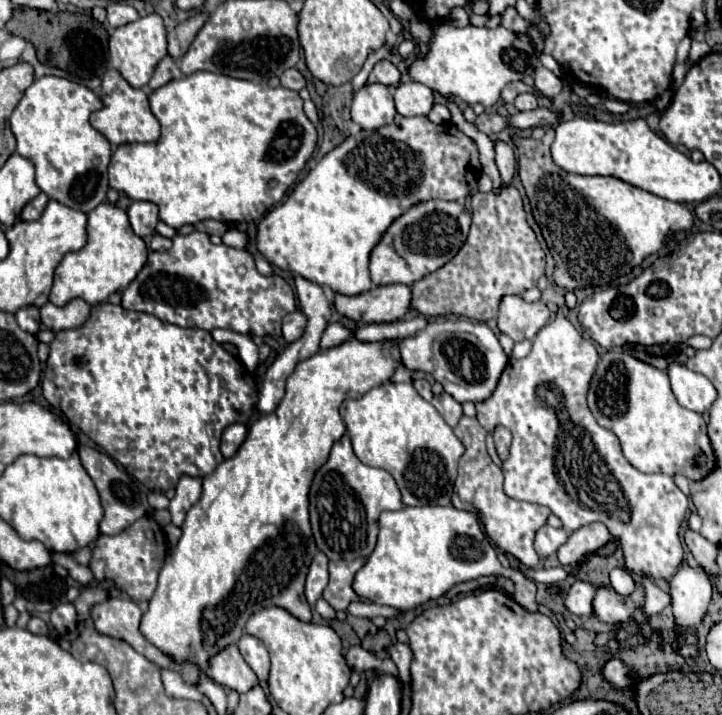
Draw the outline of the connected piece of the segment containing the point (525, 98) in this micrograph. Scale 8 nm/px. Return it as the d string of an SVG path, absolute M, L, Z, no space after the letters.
M520 93L513 104L518 111L530 111L538 107L538 99L532 93Z

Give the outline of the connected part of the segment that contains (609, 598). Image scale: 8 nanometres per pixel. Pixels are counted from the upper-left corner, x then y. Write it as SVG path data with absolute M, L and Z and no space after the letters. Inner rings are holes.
M598 587L594 597L594 613L600 621L612 623L612 625L624 625L632 617L636 609L640 609L644 603L644 589L636 587L632 595L622 597L606 587Z

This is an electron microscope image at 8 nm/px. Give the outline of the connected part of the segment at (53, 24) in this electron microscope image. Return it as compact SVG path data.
M16 7L14 17L6 23L6 29L30 41L38 51L38 59L46 65L62 67L80 79L102 77L106 73L108 31L102 27L100 21L92 19L90 15L78 15L78 13L68 13L68 11L48 13L40 9Z

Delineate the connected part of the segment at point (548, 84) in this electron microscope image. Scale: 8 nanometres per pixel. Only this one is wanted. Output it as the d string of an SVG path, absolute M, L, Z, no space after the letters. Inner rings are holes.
M538 67L536 69L536 73L534 73L534 83L536 83L536 89L542 93L542 95L546 95L546 97L550 97L550 99L554 99L556 95L560 95L560 91L562 91L562 79L558 77L558 75L554 75L552 71L548 71L548 69L544 69L544 67Z

